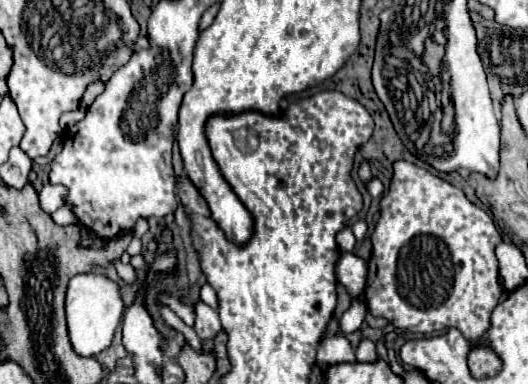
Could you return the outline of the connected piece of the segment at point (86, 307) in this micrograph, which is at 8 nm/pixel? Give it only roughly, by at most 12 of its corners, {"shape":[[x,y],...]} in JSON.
{"shape":[[85,272],[67,288],[79,356],[111,346],[125,304],[117,282]]}

